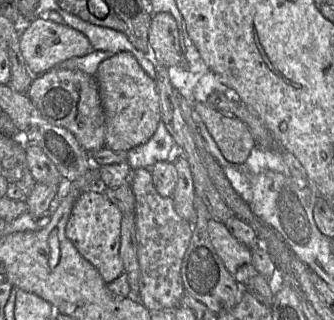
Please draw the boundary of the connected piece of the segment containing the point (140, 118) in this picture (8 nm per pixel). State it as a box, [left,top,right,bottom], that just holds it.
[96,52,162,152]

